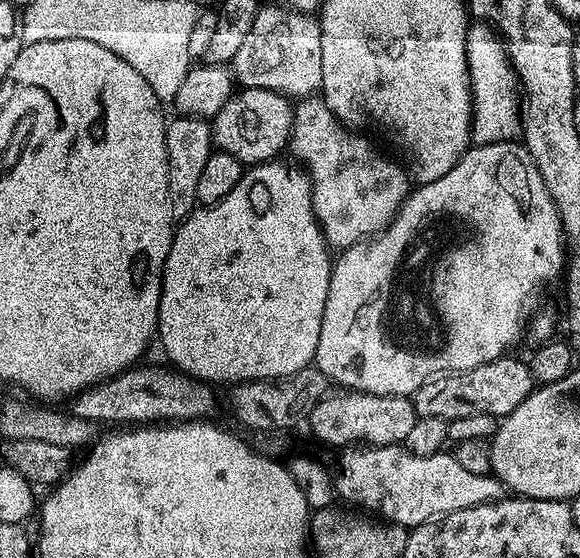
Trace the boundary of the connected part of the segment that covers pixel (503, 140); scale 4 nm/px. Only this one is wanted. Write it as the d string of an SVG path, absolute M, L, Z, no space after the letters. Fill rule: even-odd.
M474 22L466 30L466 61L470 67L470 101L474 113L470 115L470 138L475 145L508 144L517 141L522 135L522 113L520 111L520 85L510 55L502 37L489 24Z

